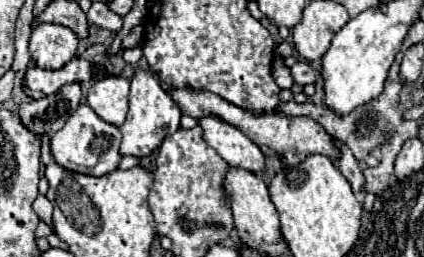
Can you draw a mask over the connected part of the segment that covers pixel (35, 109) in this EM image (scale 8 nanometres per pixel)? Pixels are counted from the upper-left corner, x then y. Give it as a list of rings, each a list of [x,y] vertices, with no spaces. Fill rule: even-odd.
[[[65,83],[57,93],[43,97],[39,101],[29,101],[19,105],[19,117],[27,129],[35,135],[59,131],[71,113],[79,107],[81,85]]]

